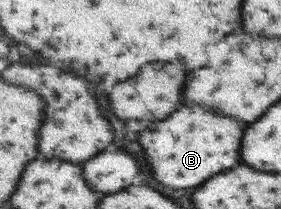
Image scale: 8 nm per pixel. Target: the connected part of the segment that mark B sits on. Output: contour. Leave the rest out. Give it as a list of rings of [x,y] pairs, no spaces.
[[[196,103],[174,111],[164,121],[148,125],[148,129],[142,131],[140,137],[146,153],[146,163],[148,167],[152,167],[154,179],[174,189],[186,189],[206,181],[216,173],[240,165],[244,129],[246,123],[240,123],[238,119],[220,115],[216,111],[208,111],[206,107]]]

